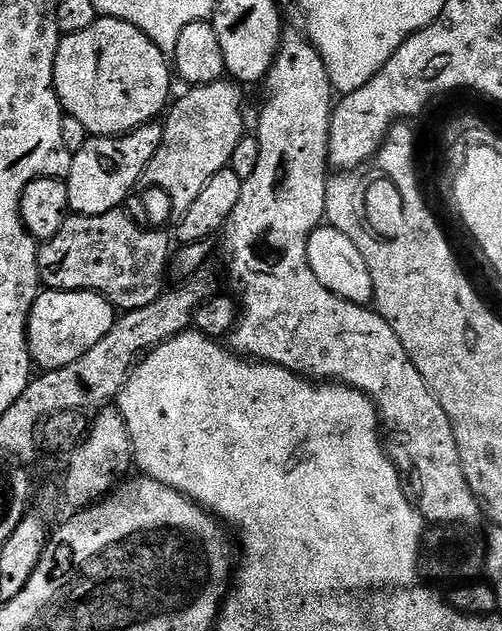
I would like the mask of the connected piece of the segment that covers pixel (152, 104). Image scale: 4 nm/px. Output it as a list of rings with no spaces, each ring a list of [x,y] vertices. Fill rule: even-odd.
[[[100,17],[90,29],[63,36],[54,61],[60,106],[65,115],[78,117],[92,137],[127,135],[163,116],[173,98],[172,79],[174,83],[166,52],[158,49],[146,33],[121,19]]]

